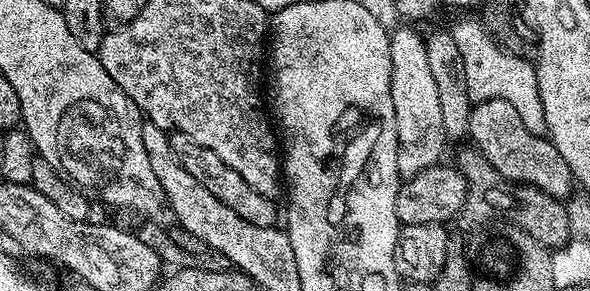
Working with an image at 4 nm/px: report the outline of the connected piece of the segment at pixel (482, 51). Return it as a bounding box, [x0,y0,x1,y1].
[450,20,546,134]

